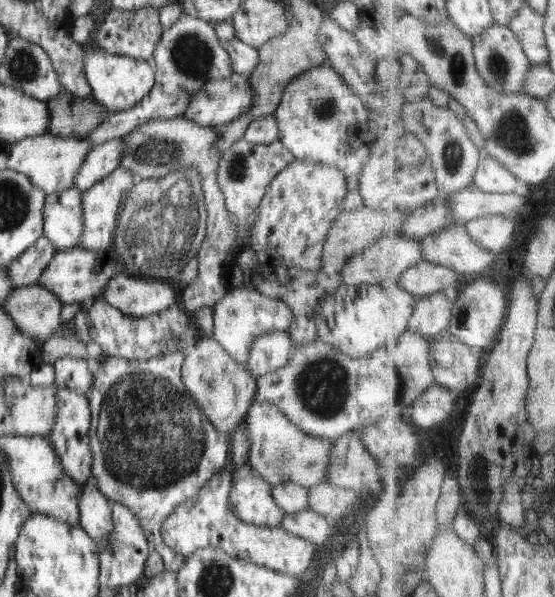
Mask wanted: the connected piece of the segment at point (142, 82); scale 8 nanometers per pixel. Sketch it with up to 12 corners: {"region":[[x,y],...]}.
{"region":[[85,47],[83,73],[102,111],[124,111],[155,82],[151,61]]}

